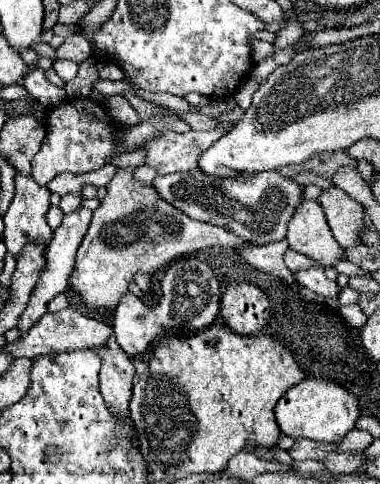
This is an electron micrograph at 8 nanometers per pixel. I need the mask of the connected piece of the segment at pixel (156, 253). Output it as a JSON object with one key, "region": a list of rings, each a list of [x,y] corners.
{"region":[[[131,166],[121,168],[107,184],[107,196],[93,212],[93,220],[77,250],[75,268],[69,276],[71,290],[81,296],[85,306],[95,310],[117,308],[119,300],[129,292],[129,284],[137,272],[153,274],[171,260],[203,248],[237,248],[245,244],[245,240],[231,230],[193,220],[177,208],[165,204],[151,186],[145,188],[133,180],[133,170],[135,168]]]}

